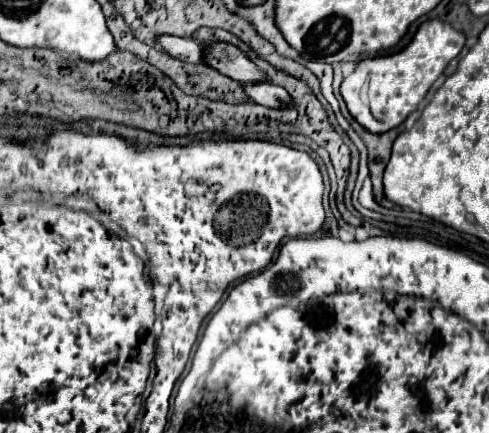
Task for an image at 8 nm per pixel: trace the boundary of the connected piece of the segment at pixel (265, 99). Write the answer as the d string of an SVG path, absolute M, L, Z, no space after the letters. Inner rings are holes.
M259 82L259 84L243 84L245 94L249 96L249 100L261 104L261 106L269 106L269 108L283 108L283 106L291 106L291 98L287 94L285 88L275 86L271 82Z

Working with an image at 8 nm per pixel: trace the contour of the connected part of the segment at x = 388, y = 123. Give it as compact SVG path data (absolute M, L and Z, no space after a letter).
M427 20L419 26L413 42L401 52L365 58L343 80L341 96L349 108L349 114L367 132L389 132L405 122L405 118L417 110L429 92L431 84L443 76L445 68L465 46L465 34L441 20Z

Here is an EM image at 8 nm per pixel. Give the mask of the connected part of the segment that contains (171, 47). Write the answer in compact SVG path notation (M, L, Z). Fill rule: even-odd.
M163 34L163 36L155 36L155 44L163 52L167 52L167 54L171 54L171 56L183 60L183 62L203 62L201 46L191 38L187 40L187 38Z

